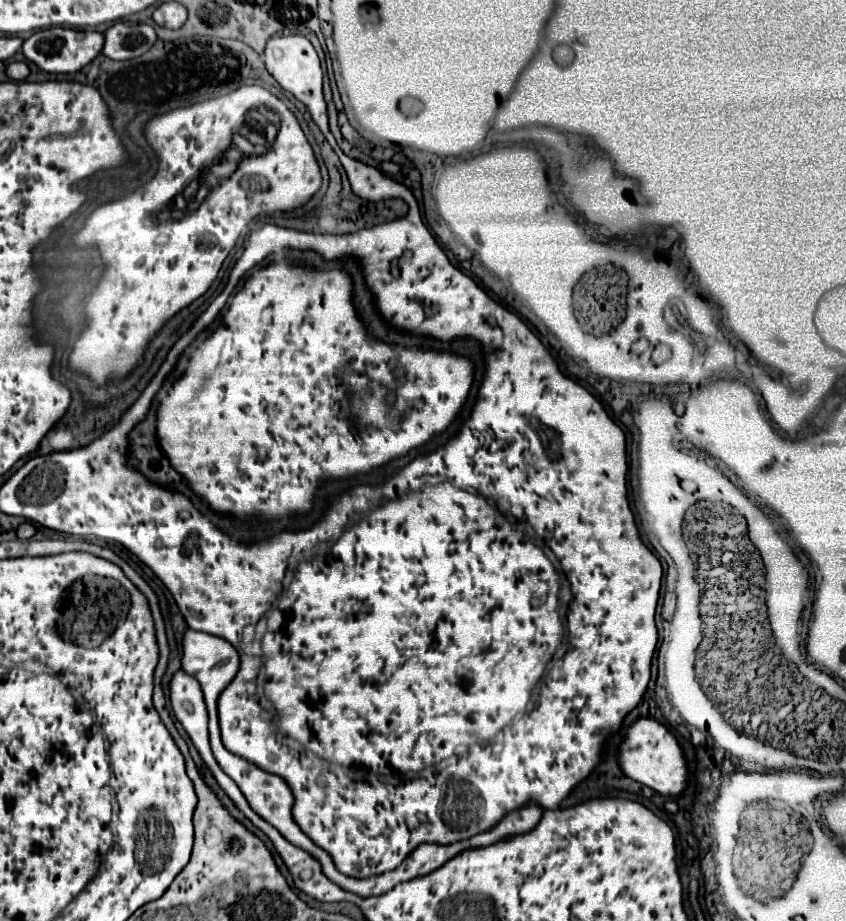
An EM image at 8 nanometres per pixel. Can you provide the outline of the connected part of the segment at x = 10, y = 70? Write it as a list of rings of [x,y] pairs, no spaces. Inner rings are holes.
[[[11,62],[7,66],[7,76],[13,80],[25,80],[29,76],[29,66],[25,62]]]

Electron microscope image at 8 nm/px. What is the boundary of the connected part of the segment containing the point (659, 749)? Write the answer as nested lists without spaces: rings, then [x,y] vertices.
[[[639,716],[633,724],[629,724],[617,748],[617,762],[625,776],[657,790],[663,796],[679,798],[687,790],[689,768],[687,768],[685,752],[679,746],[677,738],[651,716]]]

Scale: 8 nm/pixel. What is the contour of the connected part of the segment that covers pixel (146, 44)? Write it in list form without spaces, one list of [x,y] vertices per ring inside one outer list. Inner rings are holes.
[[[117,22],[105,32],[103,54],[111,60],[131,60],[145,54],[157,40],[151,26],[139,22]]]

